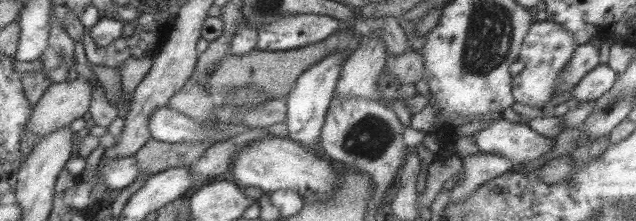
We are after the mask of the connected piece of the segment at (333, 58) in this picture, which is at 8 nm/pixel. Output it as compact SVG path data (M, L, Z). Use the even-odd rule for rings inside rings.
M339 52L325 56L295 78L292 88L284 97L284 121L288 129L287 137L291 141L307 149L317 149L324 117L344 61L346 57Z

